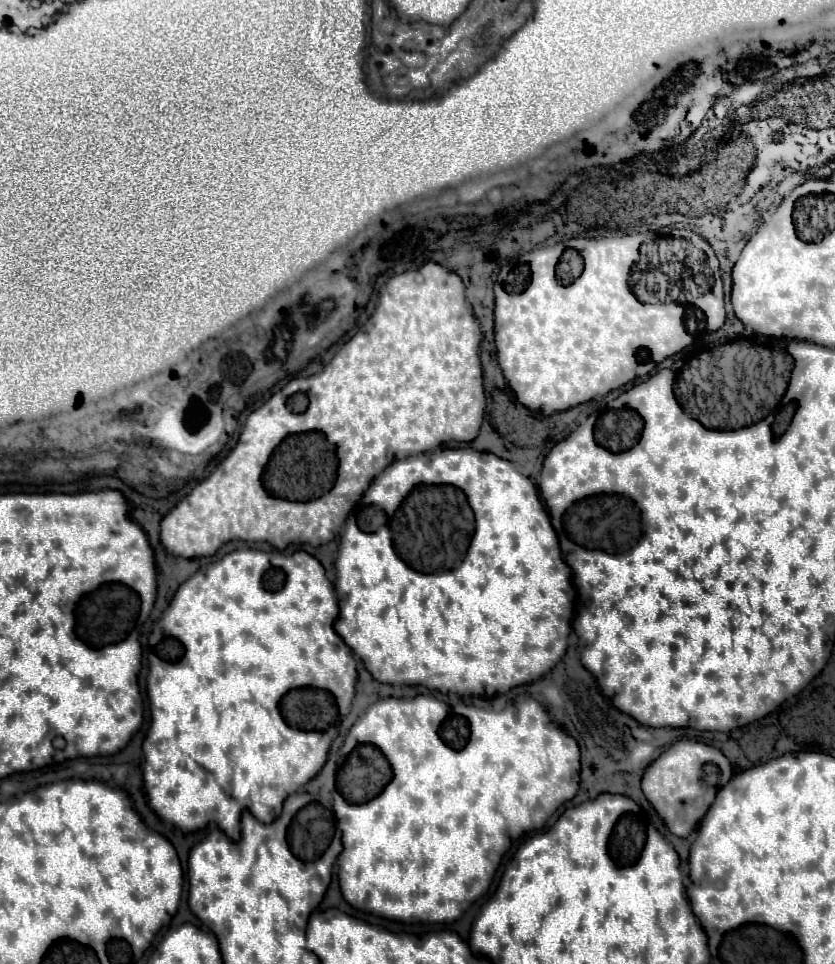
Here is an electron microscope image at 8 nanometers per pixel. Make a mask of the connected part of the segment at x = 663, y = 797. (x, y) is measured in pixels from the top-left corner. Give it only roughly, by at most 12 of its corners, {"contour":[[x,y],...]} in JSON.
{"contour":[[677,741],[641,789],[687,837],[733,767],[717,747]]}

